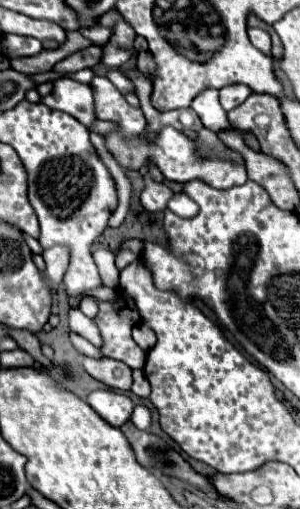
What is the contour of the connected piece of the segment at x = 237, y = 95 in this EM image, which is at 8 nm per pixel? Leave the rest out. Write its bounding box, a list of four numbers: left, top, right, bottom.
[219,85,253,111]

